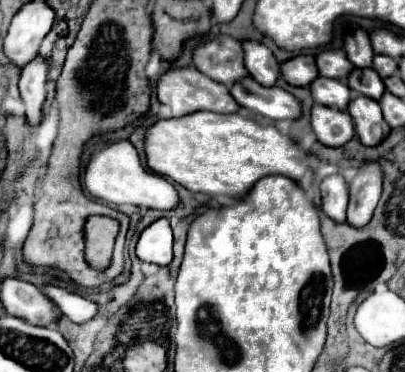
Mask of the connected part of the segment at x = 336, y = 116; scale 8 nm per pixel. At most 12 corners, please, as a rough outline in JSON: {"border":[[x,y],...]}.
{"border":[[312,106],[312,130],[324,146],[354,138],[350,114]]}

